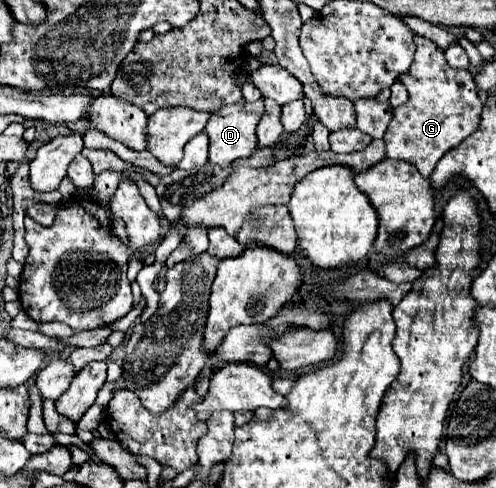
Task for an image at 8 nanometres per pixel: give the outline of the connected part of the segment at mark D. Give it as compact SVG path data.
M256 100L252 104L236 104L236 106L224 106L220 112L212 114L206 132L210 136L210 162L218 164L222 168L228 168L238 158L250 158L258 150L256 142L256 126L264 114L264 100Z

